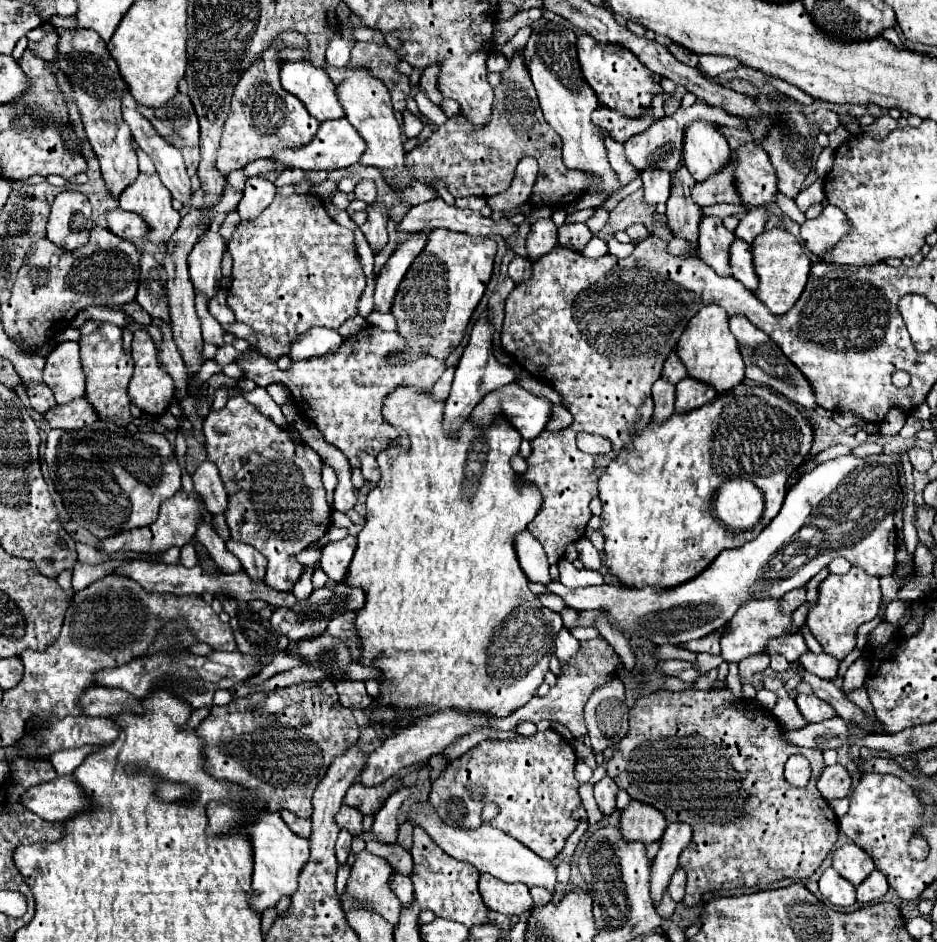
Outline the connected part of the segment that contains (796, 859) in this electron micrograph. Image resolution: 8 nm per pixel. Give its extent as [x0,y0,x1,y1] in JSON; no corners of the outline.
[607,687,837,907]

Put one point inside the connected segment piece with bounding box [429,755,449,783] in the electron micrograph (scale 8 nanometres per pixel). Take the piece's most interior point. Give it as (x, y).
(438, 763)

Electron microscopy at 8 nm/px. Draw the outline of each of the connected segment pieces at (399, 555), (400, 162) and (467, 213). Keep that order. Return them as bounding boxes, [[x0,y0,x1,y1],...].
[[345,387,563,727],[337,65,415,189],[399,199,517,237]]

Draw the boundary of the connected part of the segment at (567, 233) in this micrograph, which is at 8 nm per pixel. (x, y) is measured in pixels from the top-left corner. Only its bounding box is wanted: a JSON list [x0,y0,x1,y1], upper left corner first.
[559,223,593,251]

